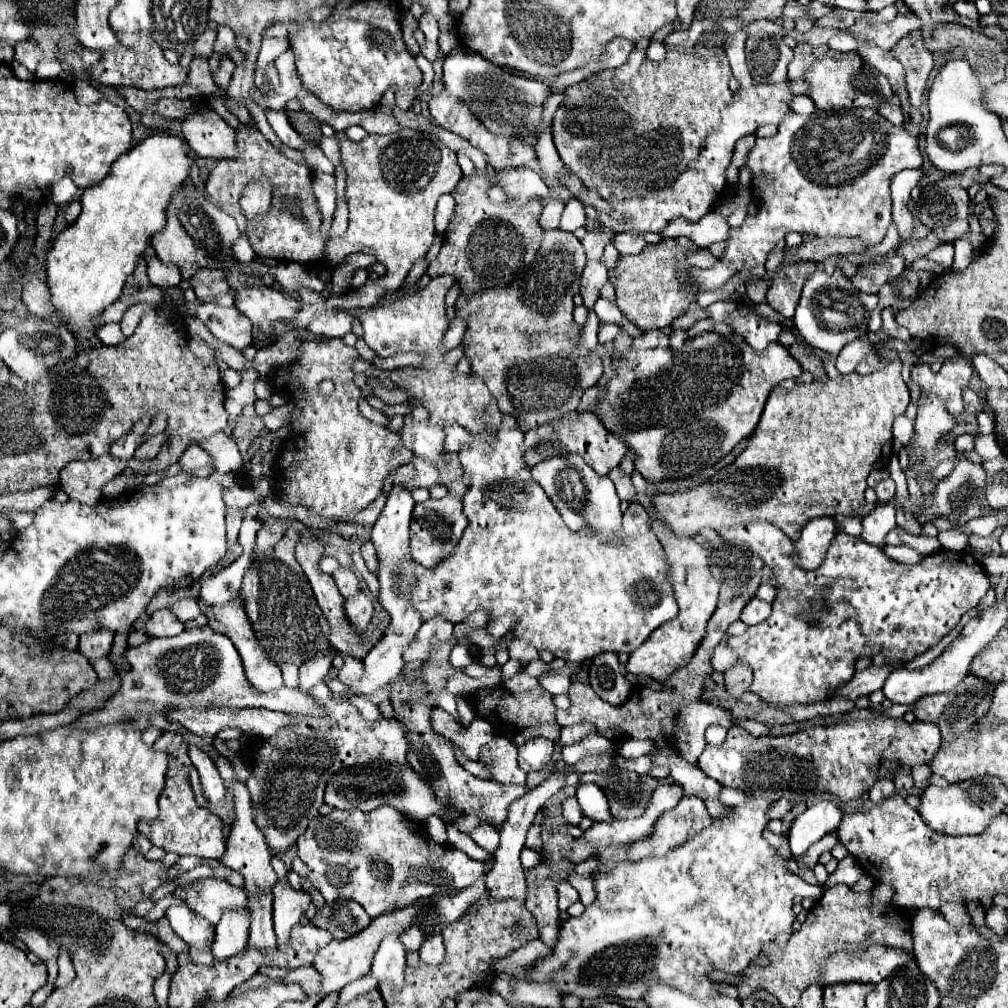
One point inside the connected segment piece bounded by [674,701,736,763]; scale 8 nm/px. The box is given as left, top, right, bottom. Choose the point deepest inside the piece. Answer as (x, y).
(692, 720)

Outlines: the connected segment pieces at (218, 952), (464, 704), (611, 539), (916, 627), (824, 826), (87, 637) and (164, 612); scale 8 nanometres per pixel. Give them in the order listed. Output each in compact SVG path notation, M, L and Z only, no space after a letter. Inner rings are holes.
M226 909L220 923L216 925L216 935L212 943L214 959L222 961L242 953L248 947L250 937L250 909Z
M458 697L456 705L458 705L458 715L460 715L460 725L462 725L462 727L468 727L470 721L474 721L474 717L476 717L472 705L470 705L464 697Z
M564 455L540 461L532 467L534 481L546 491L558 513L562 515L564 523L572 531L592 529L606 543L618 543L622 537L622 511L620 499L616 495L614 483L608 477L598 477L592 467L588 467L580 455Z
M754 521L746 525L742 531L742 541L750 543L750 549L758 553L768 567L772 567L780 585L772 603L772 615L764 623L748 627L746 633L730 637L728 645L754 669L750 691L762 701L780 707L812 705L830 699L830 693L852 679L858 657L870 656L872 653L873 656L878 653L888 654L882 651L896 649L898 661L912 661L916 655L928 651L944 635L948 635L960 623L962 615L978 605L990 587L982 565L966 551L938 551L924 557L916 565L904 565L892 561L882 549L868 545L858 537L838 533L830 543L822 565L814 571L804 571L790 559L790 539L770 523Z
M818 801L810 805L790 827L788 839L794 857L800 857L808 851L808 847L820 841L824 835L836 831L840 825L842 811L834 801Z
M96 629L96 631L84 633L84 635L80 635L78 651L86 659L106 657L112 649L112 639L114 639L114 633L110 633L110 629Z
M160 609L152 613L144 625L144 633L148 637L174 637L182 631L184 631L184 625L168 609Z

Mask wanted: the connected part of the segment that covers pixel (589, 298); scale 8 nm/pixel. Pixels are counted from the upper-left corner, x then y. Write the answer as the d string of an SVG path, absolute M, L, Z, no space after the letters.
M592 259L586 263L586 269L582 273L582 281L580 281L580 295L584 299L584 305L588 309L592 309L596 303L596 299L600 297L598 291L600 287L608 281L608 271L604 267L602 261Z

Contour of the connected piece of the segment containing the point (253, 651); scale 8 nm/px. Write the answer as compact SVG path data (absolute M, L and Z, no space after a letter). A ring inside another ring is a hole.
M240 593L236 597L232 597L228 603L222 605L212 605L210 611L206 613L208 617L208 625L216 631L216 633L226 633L226 637L230 637L230 641L234 643L234 647L238 649L244 669L246 669L246 677L248 681L260 689L260 691L272 691L282 687L282 673L278 669L278 665L274 661L270 661L270 657L266 657L266 651L262 649L262 645L258 645L258 639L254 637L254 631L250 629L250 621L246 621L246 611L242 609L242 597Z

